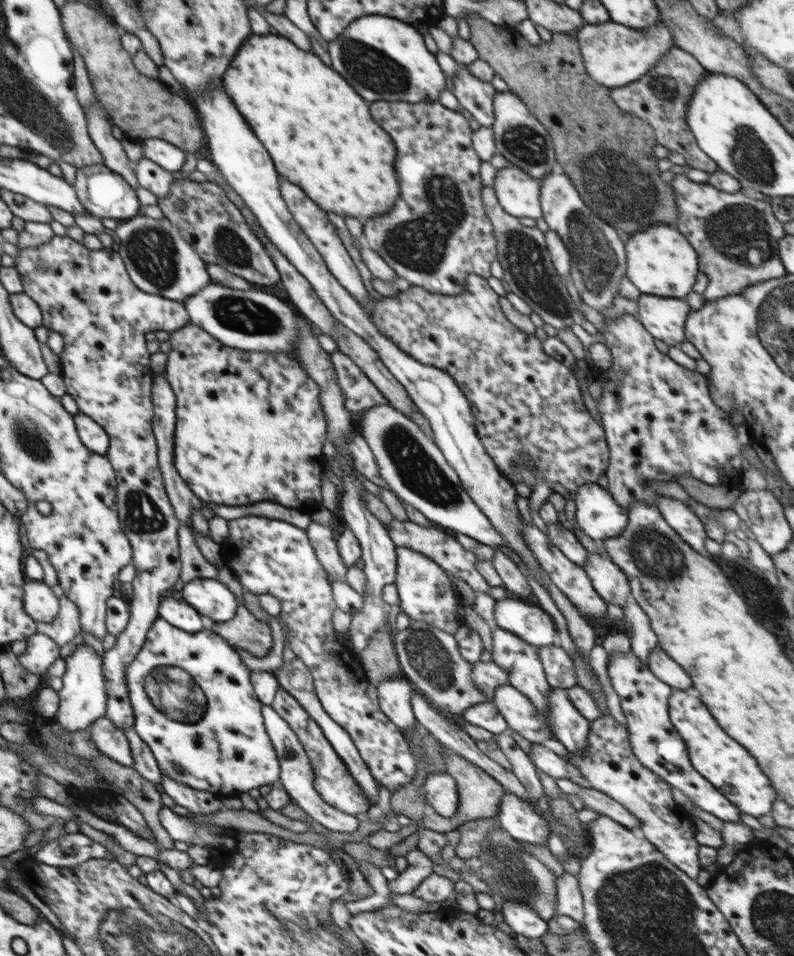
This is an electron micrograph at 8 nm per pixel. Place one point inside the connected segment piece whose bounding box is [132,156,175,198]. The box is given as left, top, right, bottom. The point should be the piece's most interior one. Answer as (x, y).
(157, 180)

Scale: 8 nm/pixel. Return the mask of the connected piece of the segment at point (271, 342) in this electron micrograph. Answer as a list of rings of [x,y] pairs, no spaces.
[[[211,282],[208,286],[199,290],[197,294],[193,294],[188,300],[185,300],[184,306],[192,324],[199,326],[226,346],[248,352],[283,352],[290,358],[299,360],[295,353],[295,348],[299,344],[296,312],[289,303],[281,301],[276,295],[258,289],[243,291],[228,288],[218,282]]]

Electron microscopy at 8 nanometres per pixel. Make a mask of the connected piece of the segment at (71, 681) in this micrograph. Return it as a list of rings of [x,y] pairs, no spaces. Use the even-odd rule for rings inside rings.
[[[86,643],[78,645],[71,656],[66,659],[66,670],[61,676],[63,680],[59,694],[59,707],[54,719],[64,730],[85,730],[95,720],[105,716],[107,694],[102,672],[103,658]]]

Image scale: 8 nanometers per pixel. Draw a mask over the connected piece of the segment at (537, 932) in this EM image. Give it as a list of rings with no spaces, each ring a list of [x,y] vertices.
[[[504,899],[503,908],[499,914],[515,933],[527,936],[532,940],[540,940],[547,934],[548,925],[527,902],[514,902]]]

